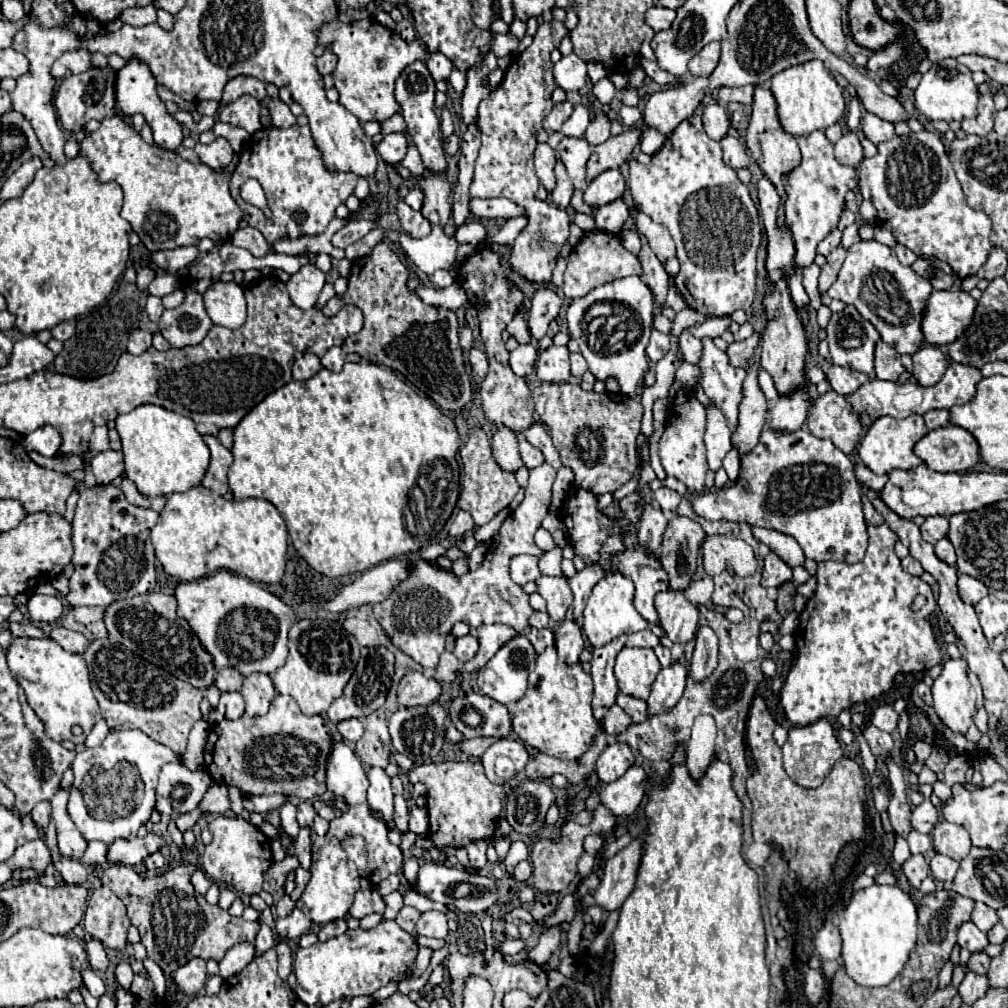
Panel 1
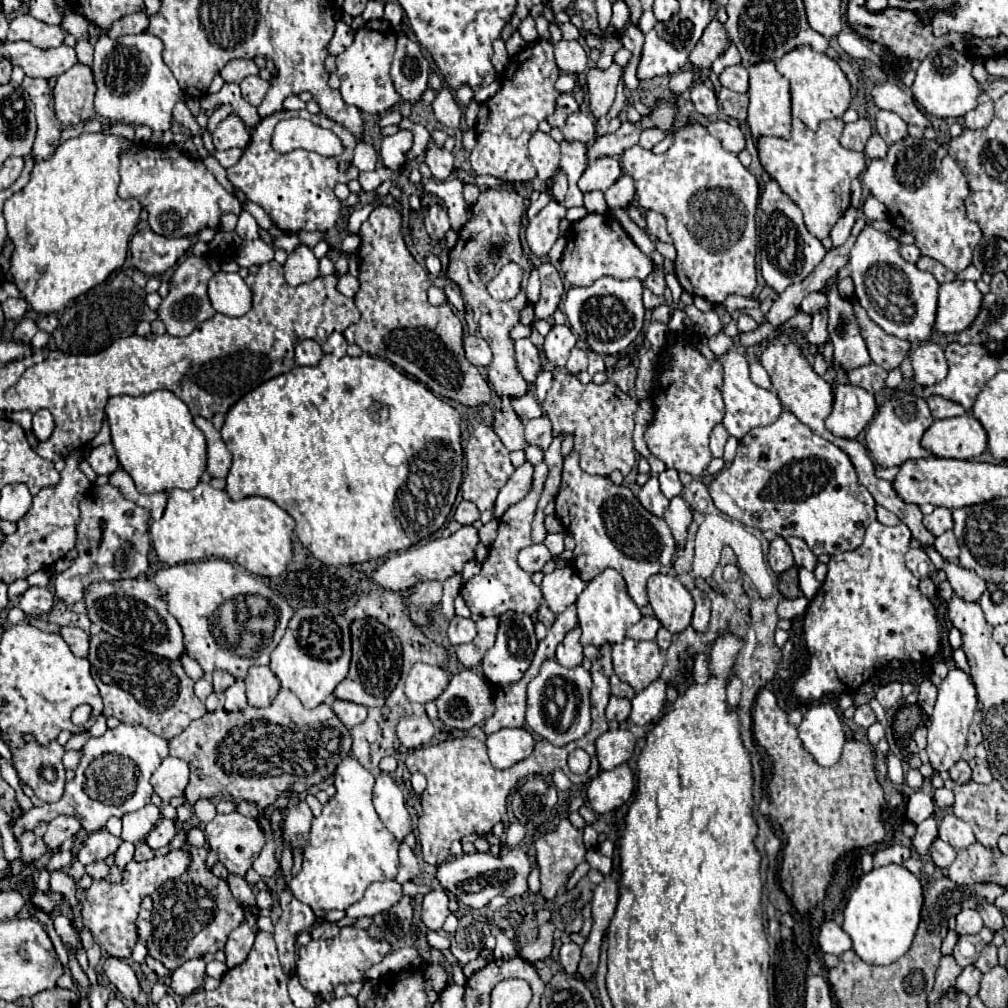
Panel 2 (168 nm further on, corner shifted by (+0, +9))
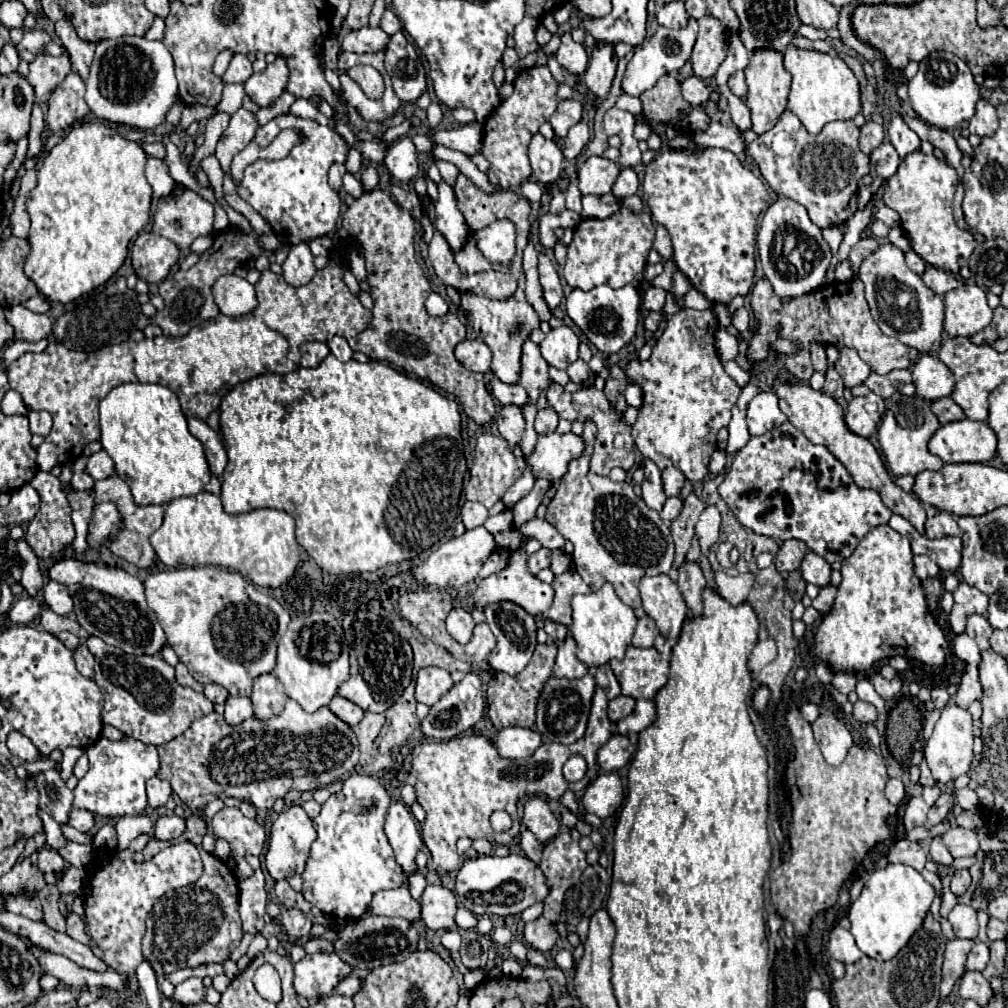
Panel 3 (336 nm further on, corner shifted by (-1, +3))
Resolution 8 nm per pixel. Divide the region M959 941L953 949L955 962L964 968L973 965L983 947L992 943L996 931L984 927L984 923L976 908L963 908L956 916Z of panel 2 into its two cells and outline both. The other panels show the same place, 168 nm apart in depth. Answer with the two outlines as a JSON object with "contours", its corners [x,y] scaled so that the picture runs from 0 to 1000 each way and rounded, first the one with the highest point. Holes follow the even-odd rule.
{"contours":[[[[955,901],[948,909],[950,928],[968,928],[976,920],[976,916],[968,901]]],[[[975,920],[968,928],[952,928],[944,945],[947,954],[954,960],[965,957],[975,939],[984,936],[987,925],[980,920]]]]}

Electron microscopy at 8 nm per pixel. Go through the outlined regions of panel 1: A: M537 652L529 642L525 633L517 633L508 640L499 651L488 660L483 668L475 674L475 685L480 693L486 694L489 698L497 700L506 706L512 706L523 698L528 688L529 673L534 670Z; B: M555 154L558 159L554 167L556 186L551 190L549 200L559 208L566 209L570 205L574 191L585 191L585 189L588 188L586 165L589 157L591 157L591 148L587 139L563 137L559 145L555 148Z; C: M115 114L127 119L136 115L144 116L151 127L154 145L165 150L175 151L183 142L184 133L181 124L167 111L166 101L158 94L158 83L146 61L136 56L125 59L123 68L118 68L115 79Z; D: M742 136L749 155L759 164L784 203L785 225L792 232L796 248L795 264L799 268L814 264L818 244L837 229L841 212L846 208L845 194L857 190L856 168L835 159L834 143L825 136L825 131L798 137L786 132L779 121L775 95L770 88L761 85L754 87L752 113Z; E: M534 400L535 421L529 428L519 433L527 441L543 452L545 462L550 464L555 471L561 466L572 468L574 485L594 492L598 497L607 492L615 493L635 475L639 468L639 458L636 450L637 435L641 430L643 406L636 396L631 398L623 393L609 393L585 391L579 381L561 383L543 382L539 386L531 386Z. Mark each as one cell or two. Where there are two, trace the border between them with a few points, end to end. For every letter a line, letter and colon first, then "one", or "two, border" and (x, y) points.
A: one
B: two, border (558, 161), (566, 170), (574, 190)
C: one
D: two, border (796, 137), (800, 160), (782, 177), (785, 194), (783, 201)
E: two, border (536, 419), (547, 430), (562, 464)

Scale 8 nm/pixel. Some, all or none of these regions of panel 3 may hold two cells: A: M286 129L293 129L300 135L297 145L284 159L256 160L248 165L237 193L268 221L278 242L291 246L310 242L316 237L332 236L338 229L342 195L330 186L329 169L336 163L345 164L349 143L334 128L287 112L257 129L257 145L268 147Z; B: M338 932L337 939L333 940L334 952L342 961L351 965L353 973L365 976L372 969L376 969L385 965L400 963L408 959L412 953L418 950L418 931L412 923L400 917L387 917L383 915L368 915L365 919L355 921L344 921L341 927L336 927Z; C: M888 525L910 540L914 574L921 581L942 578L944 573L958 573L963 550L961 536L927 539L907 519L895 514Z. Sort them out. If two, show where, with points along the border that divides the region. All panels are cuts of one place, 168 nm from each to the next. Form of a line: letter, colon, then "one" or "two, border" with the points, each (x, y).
A: one
B: one
C: two, border (914, 556), (916, 554), (927, 554), (943, 573)

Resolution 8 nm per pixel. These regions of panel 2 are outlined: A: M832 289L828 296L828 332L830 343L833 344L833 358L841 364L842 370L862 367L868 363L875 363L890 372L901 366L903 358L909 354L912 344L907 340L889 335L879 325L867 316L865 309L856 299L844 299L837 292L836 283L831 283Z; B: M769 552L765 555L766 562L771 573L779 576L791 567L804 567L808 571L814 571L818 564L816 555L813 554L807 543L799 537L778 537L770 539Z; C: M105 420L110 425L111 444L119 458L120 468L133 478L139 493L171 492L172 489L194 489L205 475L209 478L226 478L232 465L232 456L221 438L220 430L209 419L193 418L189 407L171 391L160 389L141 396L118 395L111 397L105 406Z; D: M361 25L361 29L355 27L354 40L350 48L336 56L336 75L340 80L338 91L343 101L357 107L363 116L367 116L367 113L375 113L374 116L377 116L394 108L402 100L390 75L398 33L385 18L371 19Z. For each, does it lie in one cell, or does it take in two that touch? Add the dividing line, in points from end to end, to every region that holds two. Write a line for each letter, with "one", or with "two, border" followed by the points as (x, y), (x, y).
A: two, border (854, 299), (854, 315), (863, 342), (868, 350), (868, 355), (872, 361)
B: two, border (785, 538), (791, 552), (796, 565)
C: two, border (194, 418), (194, 424), (202, 432), (205, 439), (205, 474)
D: one

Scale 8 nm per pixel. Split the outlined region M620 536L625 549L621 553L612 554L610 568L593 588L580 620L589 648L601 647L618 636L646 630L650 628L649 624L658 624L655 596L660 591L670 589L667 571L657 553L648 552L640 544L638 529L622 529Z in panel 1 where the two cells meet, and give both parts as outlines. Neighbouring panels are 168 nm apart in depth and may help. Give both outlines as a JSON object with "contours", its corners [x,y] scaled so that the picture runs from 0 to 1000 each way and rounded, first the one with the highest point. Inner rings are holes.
{"contours":[[[[617,525],[615,529],[620,545],[613,550],[607,550],[603,568],[615,568],[623,572],[630,581],[629,600],[634,610],[644,619],[653,619],[654,612],[650,604],[649,594],[655,586],[665,584],[662,566],[658,563],[652,549],[643,548],[633,534],[633,525]]],[[[601,568],[601,571],[591,579],[582,594],[575,615],[577,627],[584,643],[596,642],[613,631],[624,630],[635,625],[641,625],[644,617],[634,610],[629,600],[630,581],[625,574],[615,568]]]]}

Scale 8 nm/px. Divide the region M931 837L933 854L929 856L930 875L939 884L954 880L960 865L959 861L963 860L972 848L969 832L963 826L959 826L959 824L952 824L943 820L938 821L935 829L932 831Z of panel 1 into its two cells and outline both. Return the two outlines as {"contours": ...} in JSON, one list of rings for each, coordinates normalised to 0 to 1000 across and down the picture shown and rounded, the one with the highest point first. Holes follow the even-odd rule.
{"contours":[[[[931,814],[924,830],[926,846],[937,847],[949,855],[955,853],[964,841],[961,825],[951,817]]],[[[926,846],[922,849],[923,852],[923,868],[927,873],[934,877],[938,874],[944,874],[951,861],[951,855],[937,849],[937,847]]]]}

